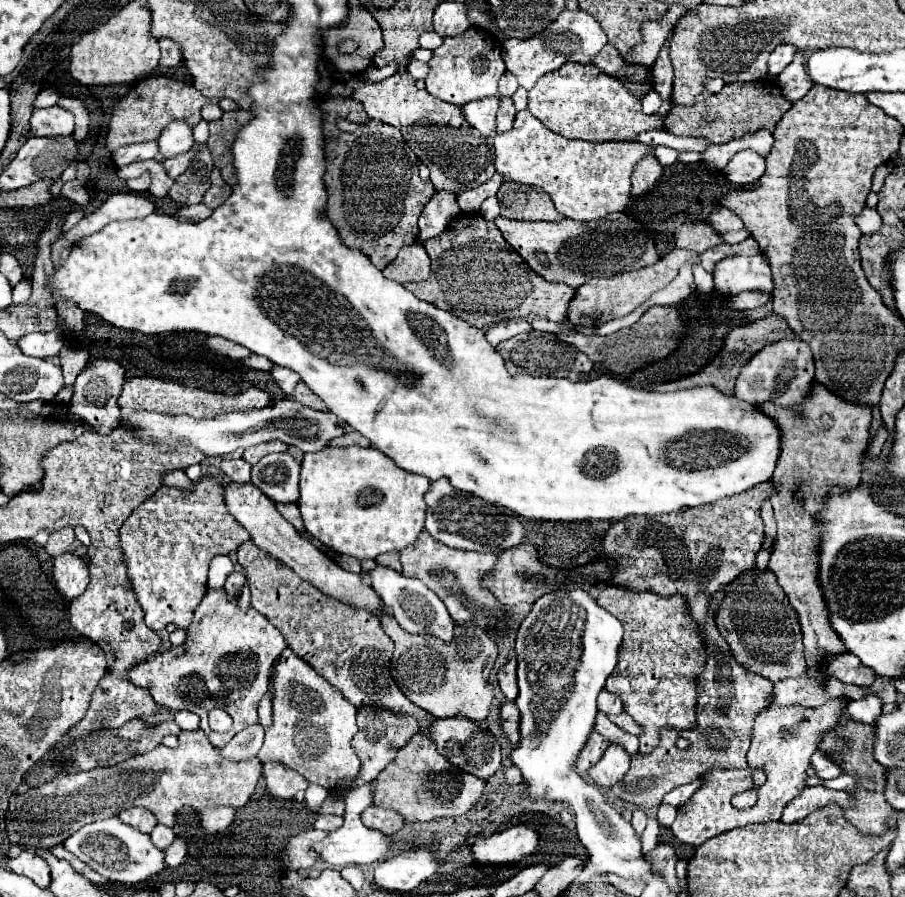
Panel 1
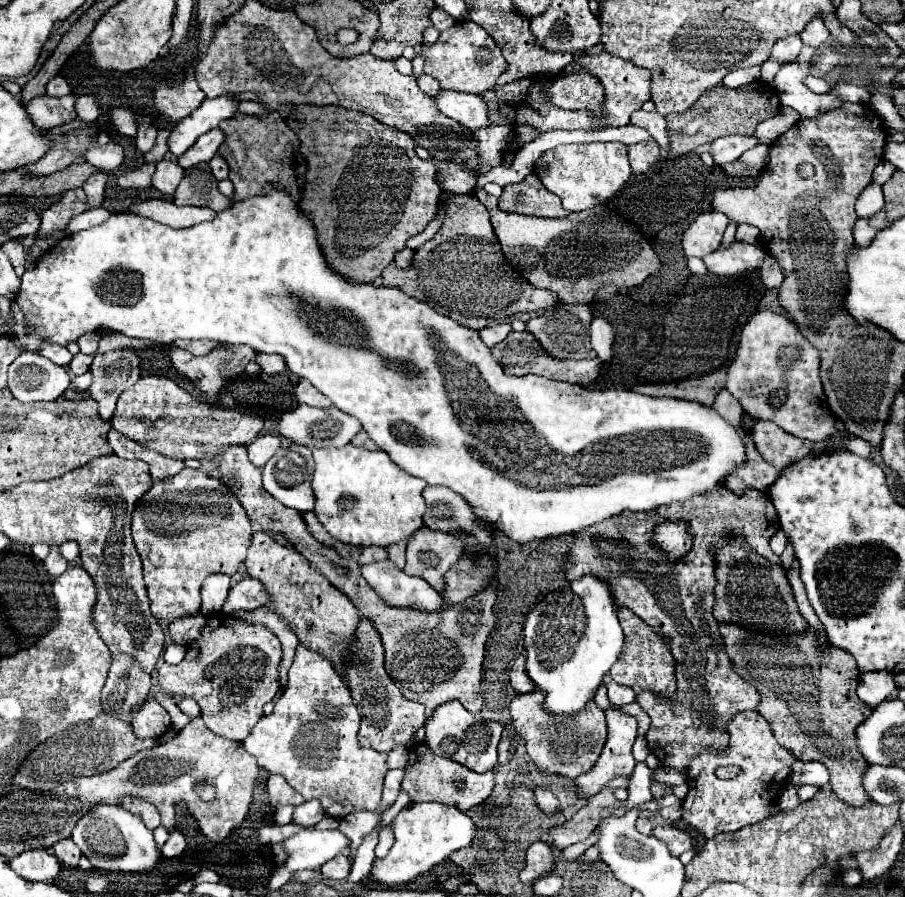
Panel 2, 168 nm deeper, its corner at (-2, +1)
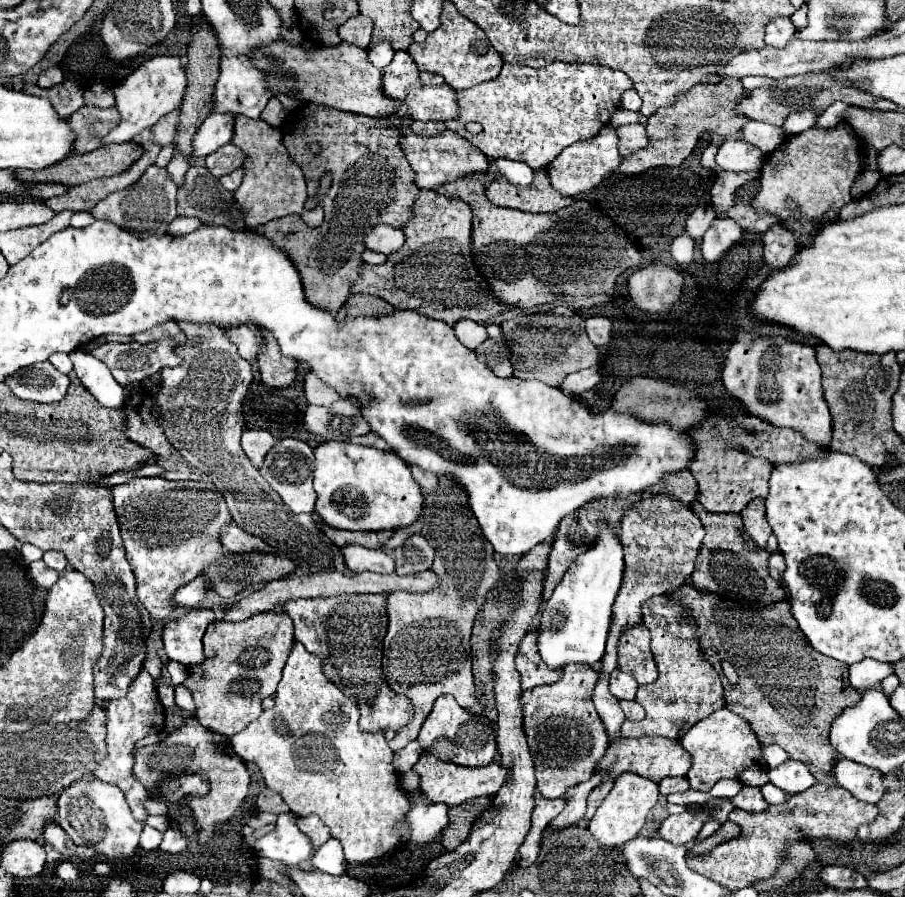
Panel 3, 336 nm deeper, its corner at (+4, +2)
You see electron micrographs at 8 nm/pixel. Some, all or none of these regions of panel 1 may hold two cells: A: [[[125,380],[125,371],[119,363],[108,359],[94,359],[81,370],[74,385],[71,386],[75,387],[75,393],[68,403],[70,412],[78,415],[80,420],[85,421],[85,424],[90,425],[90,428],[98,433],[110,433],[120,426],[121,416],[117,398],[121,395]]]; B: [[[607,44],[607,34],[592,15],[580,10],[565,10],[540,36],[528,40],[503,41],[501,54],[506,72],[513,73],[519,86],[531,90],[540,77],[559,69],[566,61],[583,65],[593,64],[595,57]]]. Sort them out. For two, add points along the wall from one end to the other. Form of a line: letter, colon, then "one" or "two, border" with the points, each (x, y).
A: one
B: one

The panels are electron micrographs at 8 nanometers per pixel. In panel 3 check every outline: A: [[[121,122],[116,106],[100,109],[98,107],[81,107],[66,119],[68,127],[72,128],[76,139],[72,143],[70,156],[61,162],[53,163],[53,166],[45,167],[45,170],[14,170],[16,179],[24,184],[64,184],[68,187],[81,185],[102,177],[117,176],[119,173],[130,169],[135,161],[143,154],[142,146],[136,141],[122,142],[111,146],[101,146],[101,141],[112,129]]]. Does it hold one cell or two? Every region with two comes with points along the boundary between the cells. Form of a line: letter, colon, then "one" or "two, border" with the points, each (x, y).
A: two, border (100, 147), (85, 152), (70, 156)

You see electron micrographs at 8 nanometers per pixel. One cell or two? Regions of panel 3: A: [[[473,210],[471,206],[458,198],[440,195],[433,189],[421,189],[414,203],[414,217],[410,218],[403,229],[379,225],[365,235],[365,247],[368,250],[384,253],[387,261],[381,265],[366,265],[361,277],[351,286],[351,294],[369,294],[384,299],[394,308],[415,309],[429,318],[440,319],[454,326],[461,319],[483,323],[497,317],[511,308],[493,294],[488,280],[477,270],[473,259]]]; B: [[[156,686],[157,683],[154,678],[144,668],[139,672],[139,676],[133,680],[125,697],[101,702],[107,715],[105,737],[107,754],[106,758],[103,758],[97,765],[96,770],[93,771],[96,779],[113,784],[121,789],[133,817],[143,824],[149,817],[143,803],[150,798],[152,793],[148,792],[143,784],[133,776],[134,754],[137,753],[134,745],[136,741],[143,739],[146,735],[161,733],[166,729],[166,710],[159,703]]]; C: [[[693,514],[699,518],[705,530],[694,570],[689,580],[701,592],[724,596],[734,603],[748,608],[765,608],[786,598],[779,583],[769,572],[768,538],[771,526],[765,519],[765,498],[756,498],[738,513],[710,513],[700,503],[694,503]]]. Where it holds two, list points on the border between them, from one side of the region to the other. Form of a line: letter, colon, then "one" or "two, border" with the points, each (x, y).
A: two, border (402, 229), (404, 234), (403, 243), (388, 256)
B: one
C: two, border (740, 513), (743, 531), (758, 546), (767, 548)

